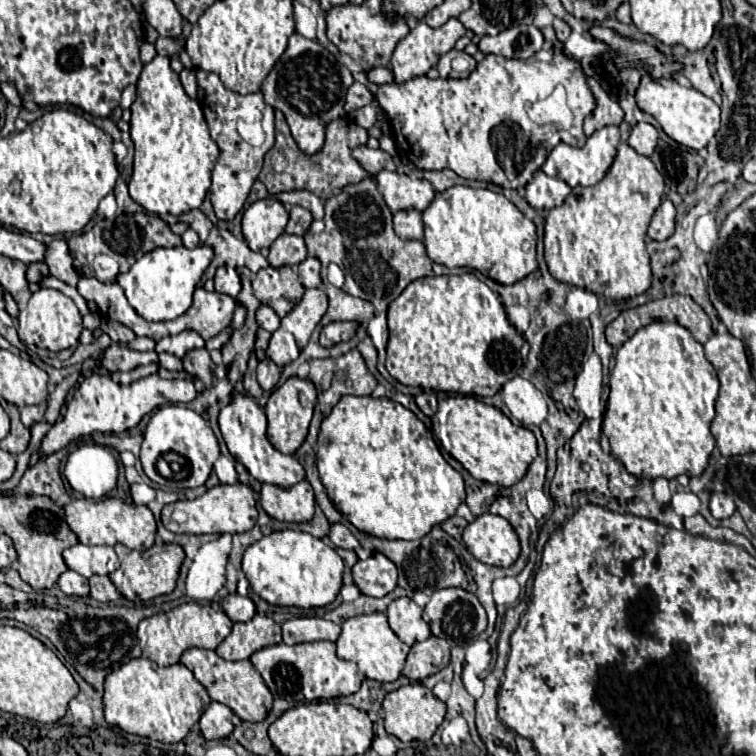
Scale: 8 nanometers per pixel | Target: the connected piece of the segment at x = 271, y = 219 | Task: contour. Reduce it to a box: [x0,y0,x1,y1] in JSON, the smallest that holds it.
[242,196,286,252]

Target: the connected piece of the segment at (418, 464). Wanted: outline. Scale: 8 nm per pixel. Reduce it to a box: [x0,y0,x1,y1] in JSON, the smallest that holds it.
[316,396,464,540]

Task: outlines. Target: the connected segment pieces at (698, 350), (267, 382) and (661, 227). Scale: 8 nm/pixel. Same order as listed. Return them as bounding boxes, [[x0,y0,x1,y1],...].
[[602,322,718,480],[258,358,280,390],[648,198,676,240]]

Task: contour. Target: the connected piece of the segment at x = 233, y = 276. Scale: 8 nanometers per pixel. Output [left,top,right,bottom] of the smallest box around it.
[214,266,242,298]

